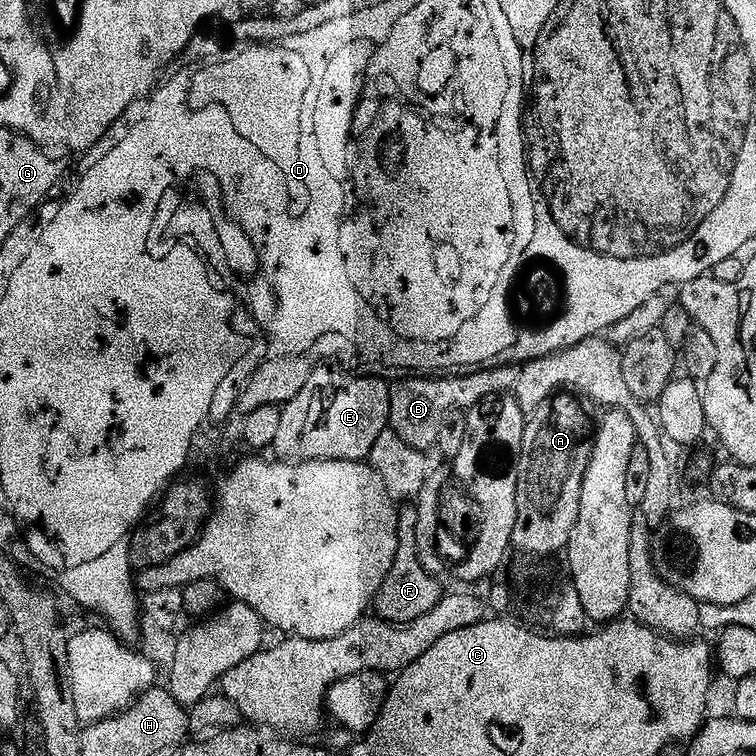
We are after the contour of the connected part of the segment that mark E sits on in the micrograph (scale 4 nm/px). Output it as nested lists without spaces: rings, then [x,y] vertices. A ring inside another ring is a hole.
[[[317,366],[314,370],[314,374],[311,375],[310,380],[305,384],[300,384],[297,387],[297,396],[292,398],[291,401],[285,403],[281,407],[281,421],[279,423],[278,436],[274,439],[272,448],[275,455],[279,457],[281,461],[309,461],[309,460],[355,460],[355,461],[367,461],[372,455],[374,450],[374,442],[378,442],[378,434],[389,431],[390,428],[390,402],[392,401],[392,388],[390,387],[387,379],[379,376],[365,375],[365,374],[346,374],[343,377],[340,376],[328,376],[323,366]]]

